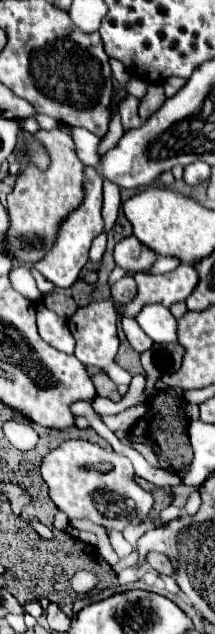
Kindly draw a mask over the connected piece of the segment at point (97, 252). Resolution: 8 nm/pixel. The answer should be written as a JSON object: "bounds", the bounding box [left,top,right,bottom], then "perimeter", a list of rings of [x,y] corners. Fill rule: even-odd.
{"bounds":[89,232,107,262],"perimeter":[[[103,232],[98,235],[93,241],[89,251],[89,260],[98,262],[102,259],[107,247],[107,236]]]}

